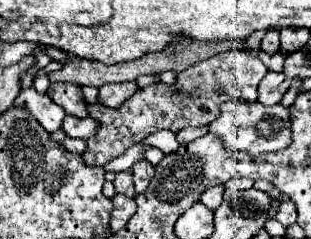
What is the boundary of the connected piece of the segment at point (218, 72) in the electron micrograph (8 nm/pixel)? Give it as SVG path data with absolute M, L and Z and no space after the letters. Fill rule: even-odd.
M229 50L205 62L199 62L197 66L191 66L191 70L177 74L177 82L173 86L151 84L147 88L139 88L137 94L125 100L119 108L107 108L101 104L87 104L85 108L85 100L81 98L81 88L65 82L53 82L47 90L47 96L57 106L61 106L65 114L85 118L89 110L89 116L99 122L97 134L87 140L87 150L81 156L87 166L103 166L115 156L123 154L129 146L141 142L149 134L155 134L159 130L171 130L177 134L185 126L205 126L213 122L223 102L229 102L229 100L255 102L257 86L265 74L267 74L267 66L257 56L253 58L253 56L247 56L245 52Z

